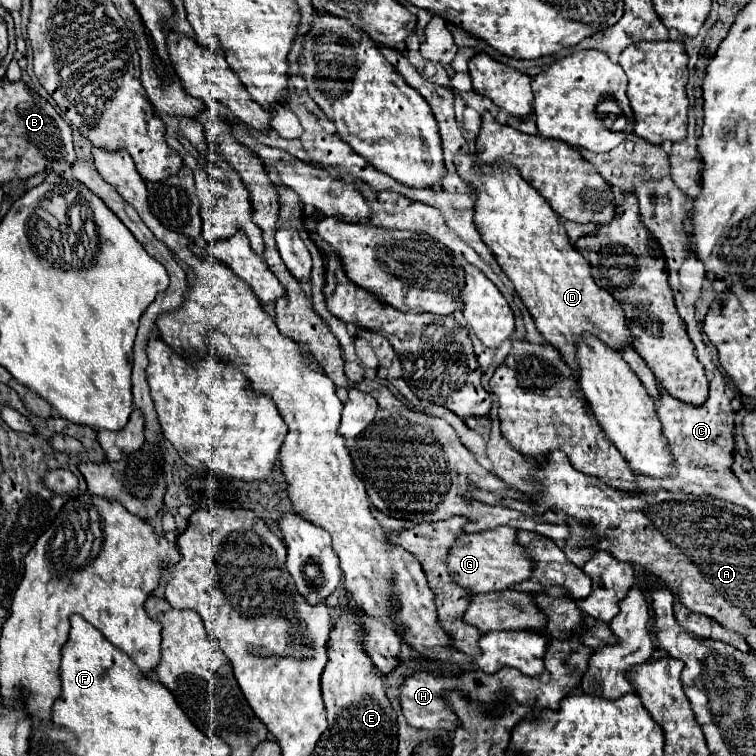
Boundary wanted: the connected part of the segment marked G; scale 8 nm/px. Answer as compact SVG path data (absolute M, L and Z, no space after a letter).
M508 525L470 535L462 533L460 537L456 537L456 543L452 543L452 547L448 549L446 567L450 579L472 593L502 591L514 583L526 581L532 573L532 563L526 559L524 547L516 543L516 529Z

